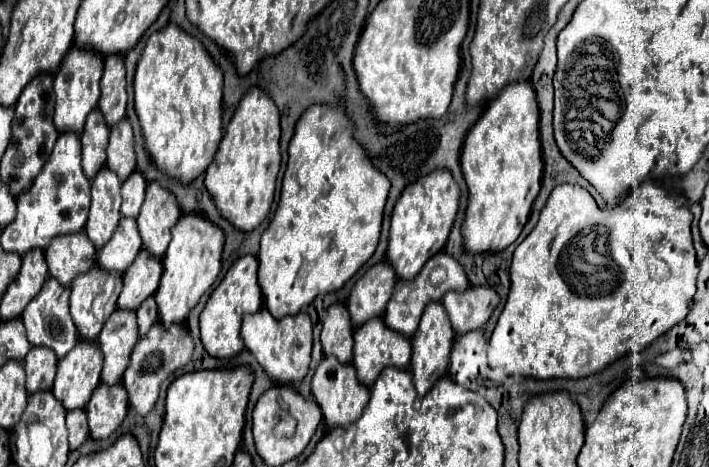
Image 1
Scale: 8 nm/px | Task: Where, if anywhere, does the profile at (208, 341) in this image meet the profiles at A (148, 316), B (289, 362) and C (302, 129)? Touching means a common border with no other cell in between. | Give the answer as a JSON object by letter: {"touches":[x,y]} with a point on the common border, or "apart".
{"A":"apart","B":{"touches":[241,324]},"C":{"touches":[258,282]}}

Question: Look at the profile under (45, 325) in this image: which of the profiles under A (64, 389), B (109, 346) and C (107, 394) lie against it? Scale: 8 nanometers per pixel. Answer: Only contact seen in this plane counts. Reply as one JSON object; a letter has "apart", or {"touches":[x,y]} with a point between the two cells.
{"A":{"touches":[70,350]},"B":"apart","C":"apart"}

